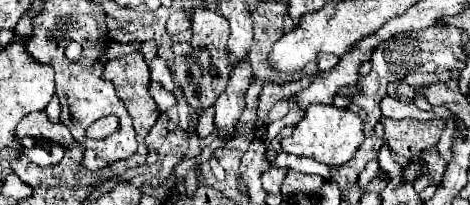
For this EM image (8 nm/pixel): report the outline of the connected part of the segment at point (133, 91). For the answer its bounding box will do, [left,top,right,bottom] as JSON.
[103,52,159,168]

